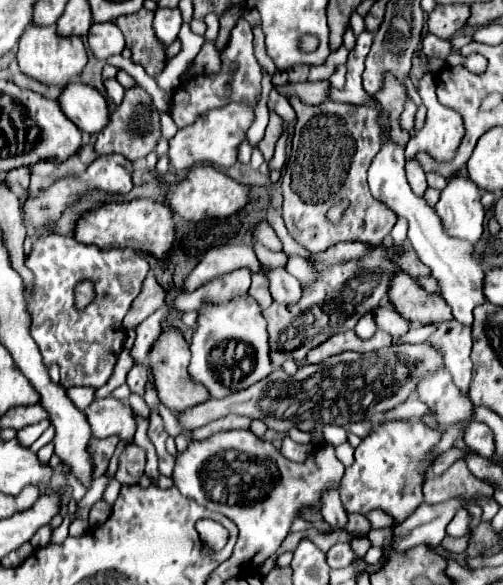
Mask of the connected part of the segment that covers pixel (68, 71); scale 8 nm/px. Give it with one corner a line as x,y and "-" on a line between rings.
30,23
18,41
18,65
22,73
50,87
64,89
72,77
80,75
86,61
88,61
88,55
82,45
82,39
80,37
60,37
56,33
56,25
40,27
40,25

